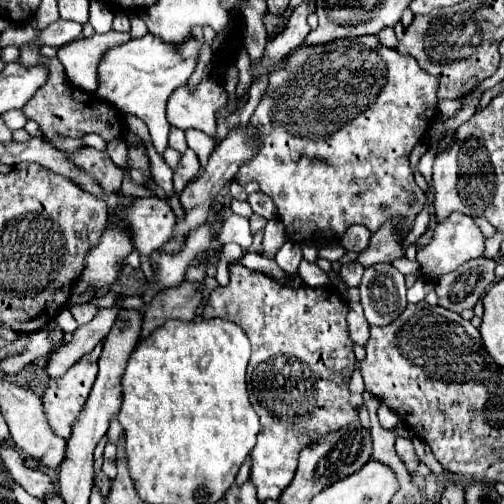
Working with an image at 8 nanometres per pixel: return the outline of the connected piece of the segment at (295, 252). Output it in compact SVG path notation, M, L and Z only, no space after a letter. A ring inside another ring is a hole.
M286 242L278 254L276 254L276 262L278 266L288 272L288 274L294 274L298 272L298 264L302 262L302 250L300 250L300 244L296 242Z

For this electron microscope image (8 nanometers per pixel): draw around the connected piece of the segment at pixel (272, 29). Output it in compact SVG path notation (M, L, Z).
M270 12L264 14L264 28L268 32L268 38L272 38L280 30L280 22L286 26L286 22L288 22L286 14L270 14Z

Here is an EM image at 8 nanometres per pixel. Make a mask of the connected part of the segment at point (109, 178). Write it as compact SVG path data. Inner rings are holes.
M84 146L72 154L68 154L70 160L74 160L74 164L78 164L78 168L90 172L90 176L94 176L94 180L98 180L98 186L110 194L110 192L118 192L120 184L122 184L122 170L110 160L110 156L106 152L100 152L96 148Z

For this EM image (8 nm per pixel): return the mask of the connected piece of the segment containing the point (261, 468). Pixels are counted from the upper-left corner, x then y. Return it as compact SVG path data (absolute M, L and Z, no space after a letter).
M240 262L230 264L230 284L224 288L216 288L204 306L204 318L220 316L228 318L242 326L246 336L252 342L252 356L248 364L248 396L256 414L260 416L262 430L258 432L258 442L250 452L252 472L250 482L256 486L258 500L264 502L268 498L278 500L282 490L290 484L296 472L296 462L300 450L322 438L326 432L338 432L342 426L360 420L358 406L350 404L350 380L342 376L344 368L356 364L352 354L354 342L348 336L346 326L348 306L340 298L340 294L332 288L310 288L302 286L298 290L274 282L270 276L262 272L254 272L244 268Z

